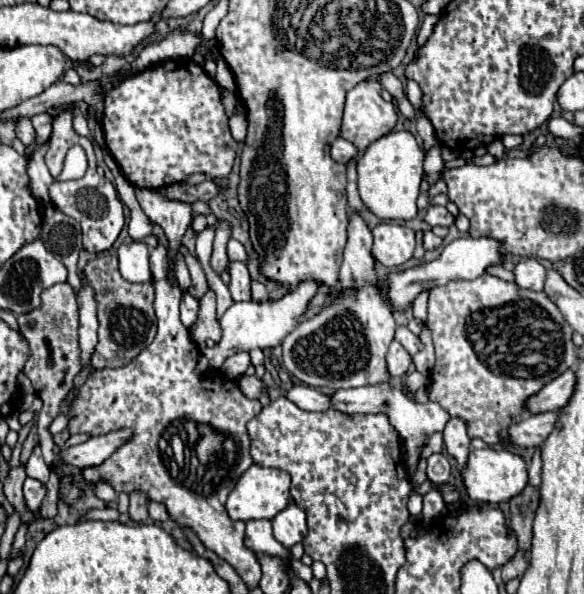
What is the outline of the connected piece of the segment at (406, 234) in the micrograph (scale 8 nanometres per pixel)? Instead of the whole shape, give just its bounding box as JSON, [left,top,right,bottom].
[372,223,416,269]

